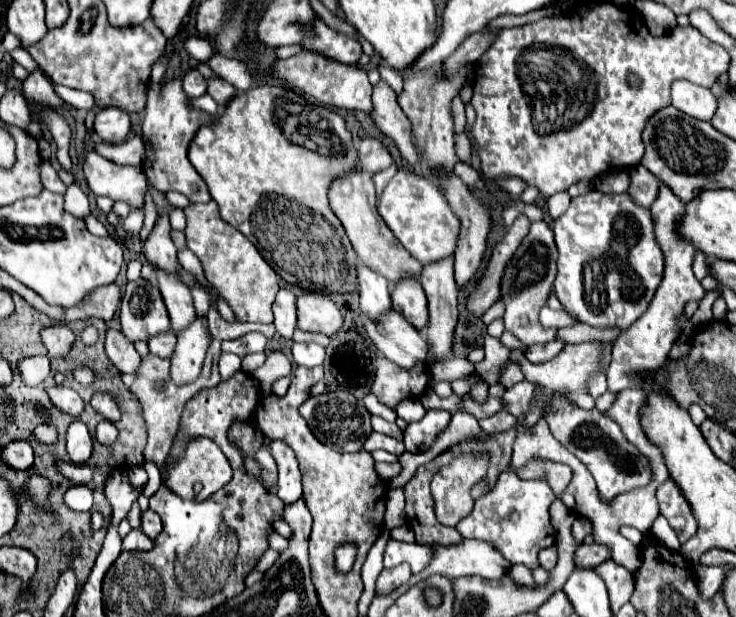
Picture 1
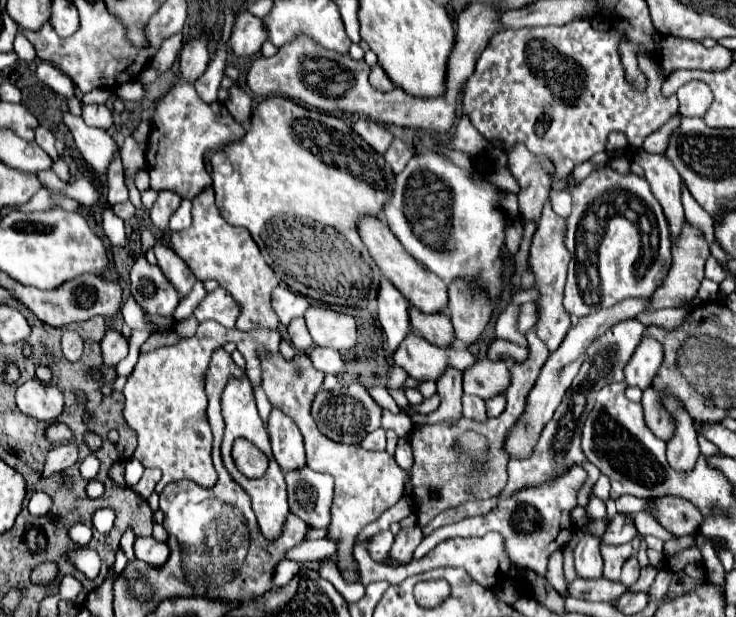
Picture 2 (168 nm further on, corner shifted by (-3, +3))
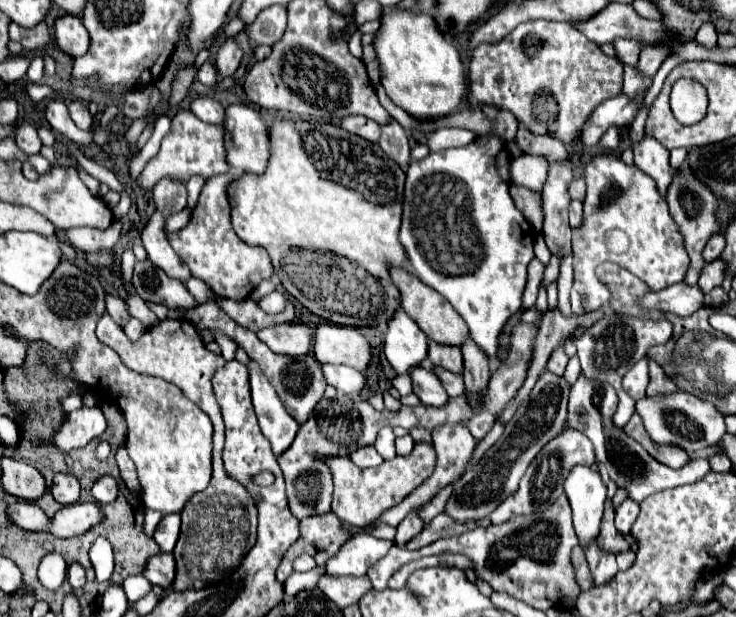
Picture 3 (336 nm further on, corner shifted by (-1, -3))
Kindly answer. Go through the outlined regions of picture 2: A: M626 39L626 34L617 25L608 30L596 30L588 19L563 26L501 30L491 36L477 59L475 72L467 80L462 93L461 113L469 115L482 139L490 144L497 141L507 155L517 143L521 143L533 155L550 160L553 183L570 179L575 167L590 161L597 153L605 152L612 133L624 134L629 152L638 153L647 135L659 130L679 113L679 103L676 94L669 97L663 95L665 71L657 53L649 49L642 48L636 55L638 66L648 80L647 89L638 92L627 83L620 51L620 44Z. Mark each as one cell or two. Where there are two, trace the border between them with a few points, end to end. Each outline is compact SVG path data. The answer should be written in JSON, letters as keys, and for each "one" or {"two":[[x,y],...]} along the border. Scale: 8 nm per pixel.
{"A":"one"}

